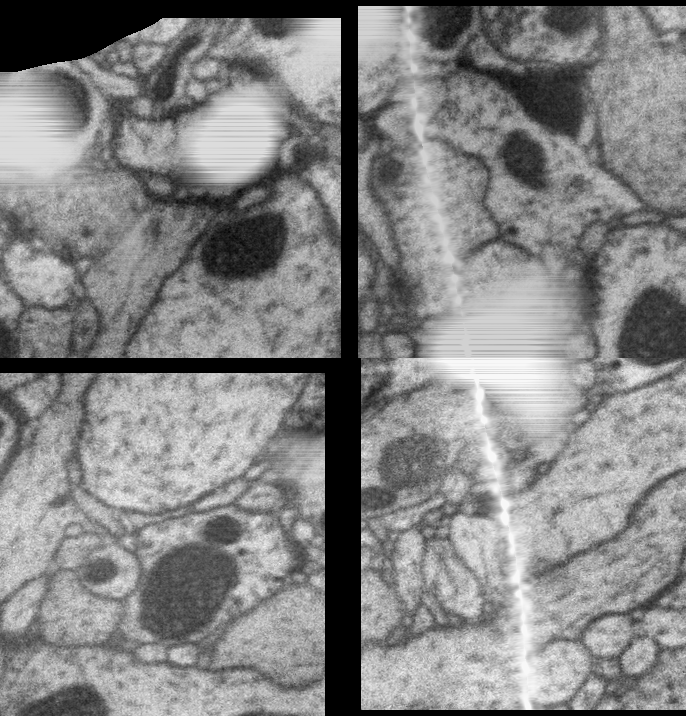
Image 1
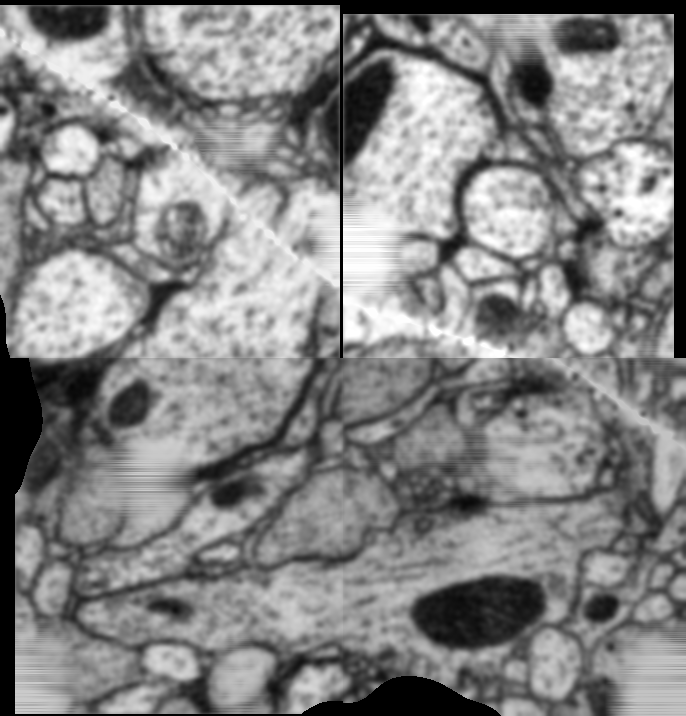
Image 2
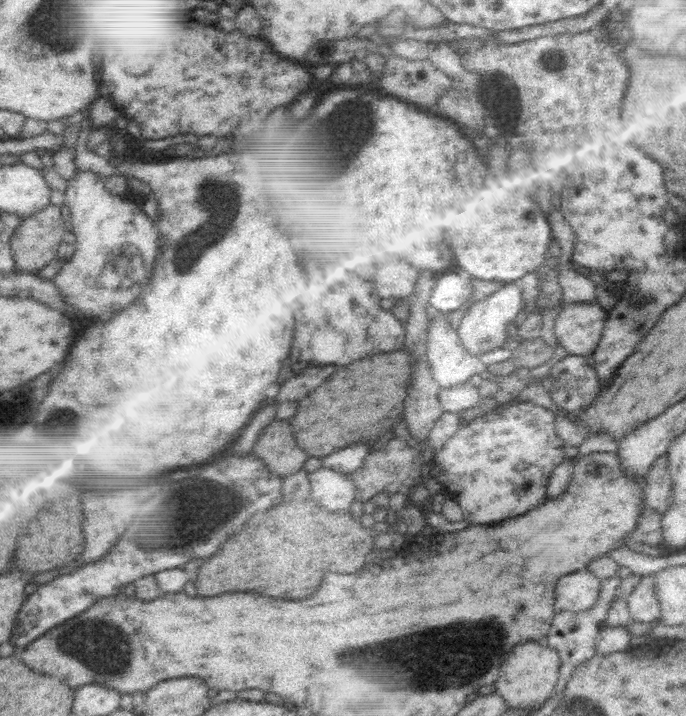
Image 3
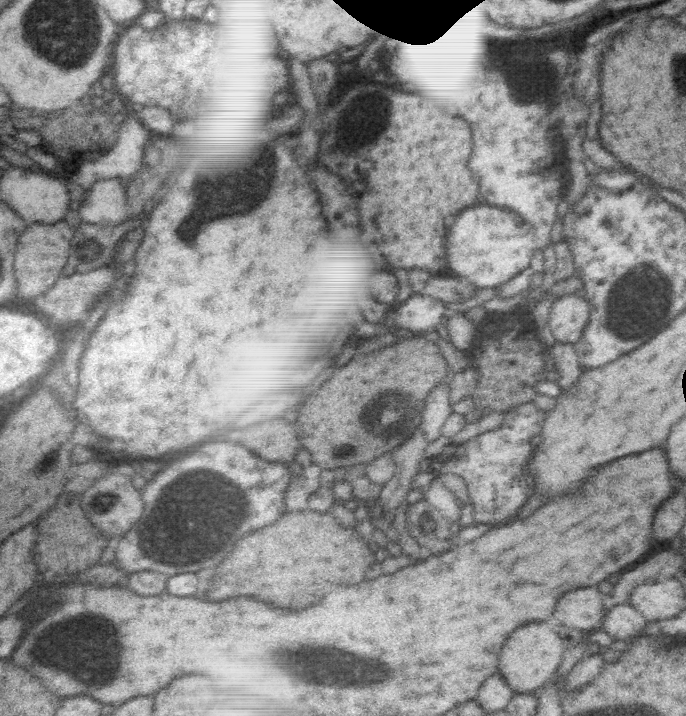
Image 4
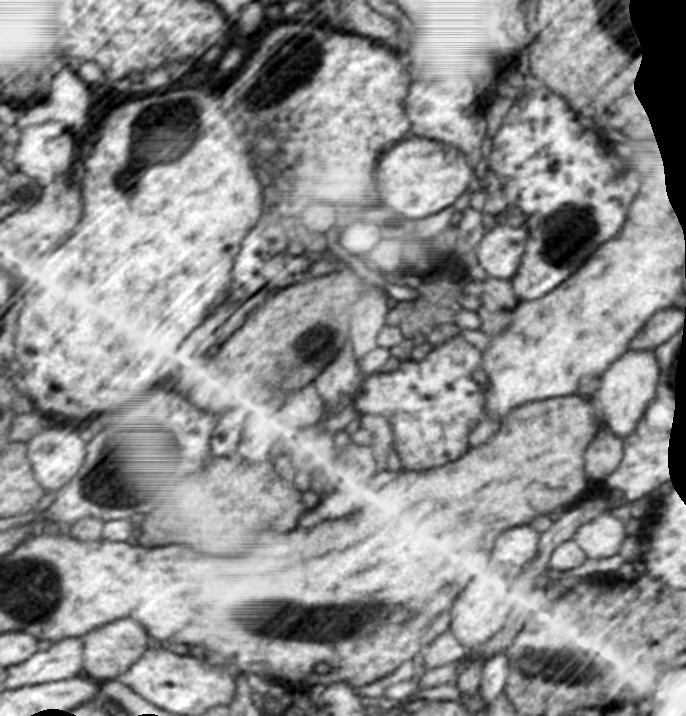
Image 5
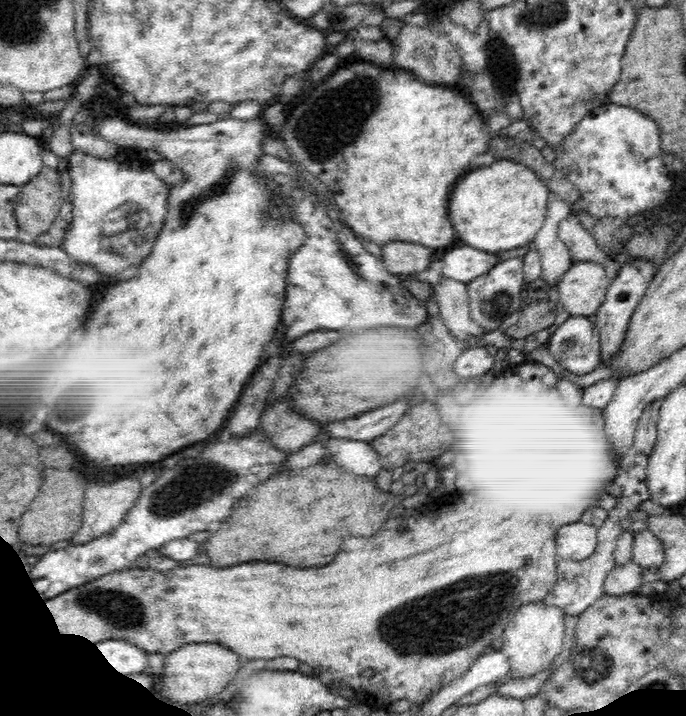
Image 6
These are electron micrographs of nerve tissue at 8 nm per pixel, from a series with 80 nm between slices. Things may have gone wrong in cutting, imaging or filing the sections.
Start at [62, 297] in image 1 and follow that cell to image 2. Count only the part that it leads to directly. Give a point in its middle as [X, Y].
[72, 152]

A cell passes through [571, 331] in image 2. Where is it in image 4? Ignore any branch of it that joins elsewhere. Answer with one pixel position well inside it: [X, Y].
[569, 315]

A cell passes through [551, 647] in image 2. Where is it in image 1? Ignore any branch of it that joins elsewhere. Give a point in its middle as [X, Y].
[556, 673]

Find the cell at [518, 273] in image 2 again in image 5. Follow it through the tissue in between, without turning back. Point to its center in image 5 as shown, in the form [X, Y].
[362, 237]

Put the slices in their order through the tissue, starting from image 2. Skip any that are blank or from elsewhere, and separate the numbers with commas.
2, 6, 3, 5, 4, 1

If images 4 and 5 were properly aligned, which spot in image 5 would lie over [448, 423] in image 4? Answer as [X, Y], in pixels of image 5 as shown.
[376, 355]

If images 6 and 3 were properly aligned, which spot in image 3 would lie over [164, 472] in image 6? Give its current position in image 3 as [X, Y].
[159, 496]

